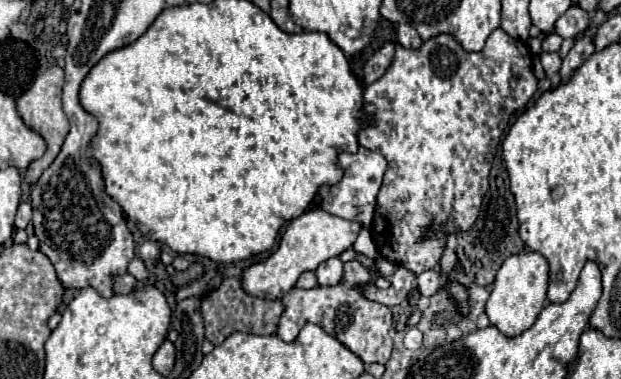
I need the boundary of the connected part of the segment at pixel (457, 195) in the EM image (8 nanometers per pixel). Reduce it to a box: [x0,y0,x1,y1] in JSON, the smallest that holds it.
[358,28,536,274]

